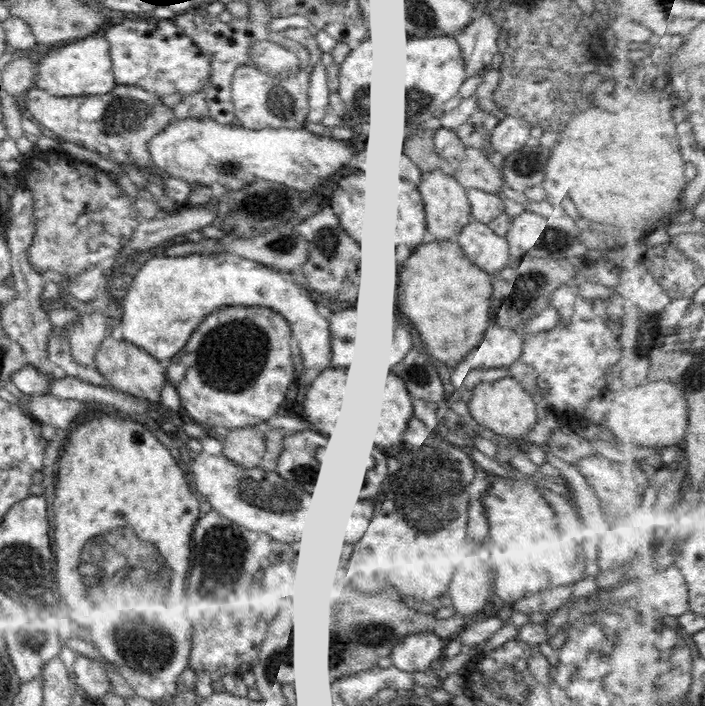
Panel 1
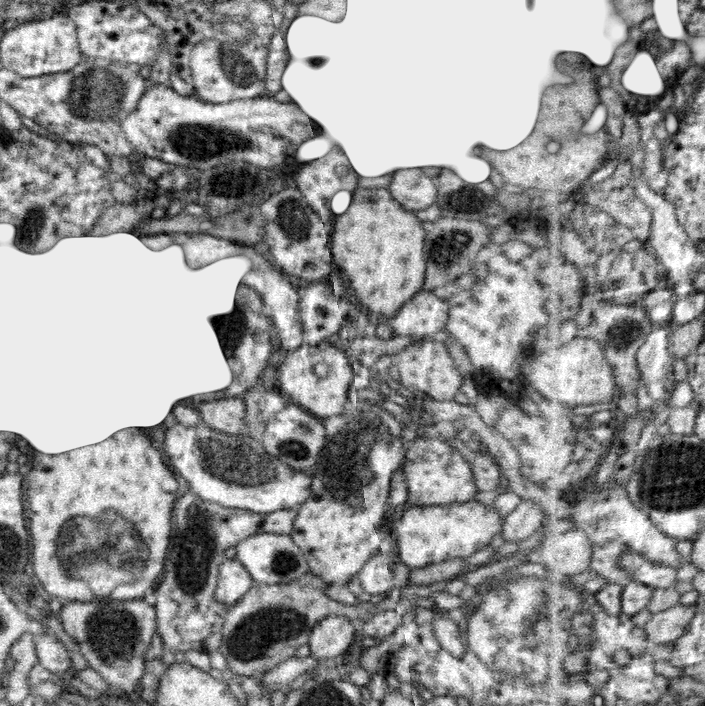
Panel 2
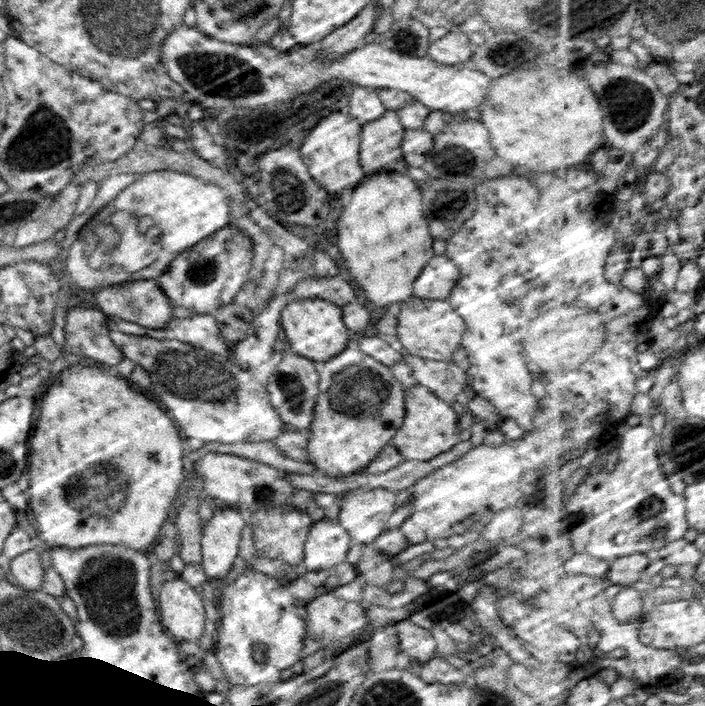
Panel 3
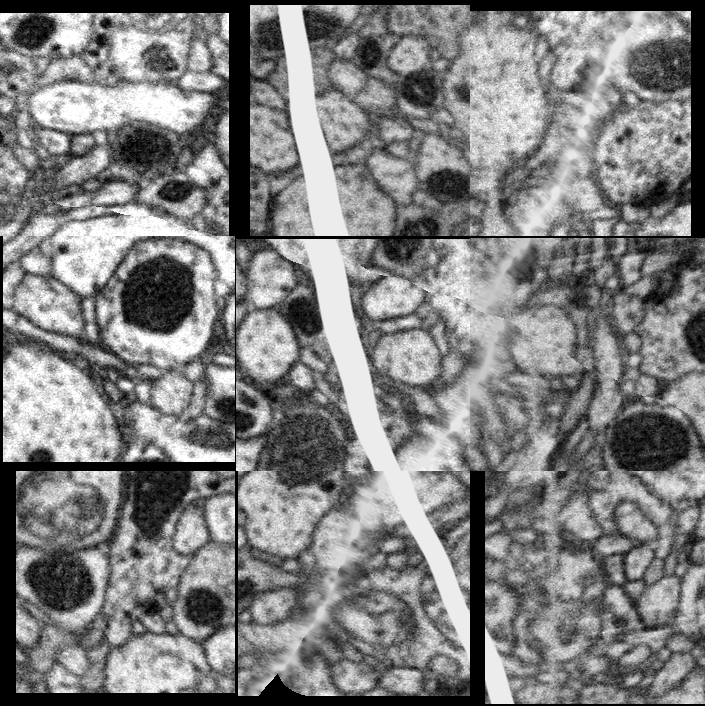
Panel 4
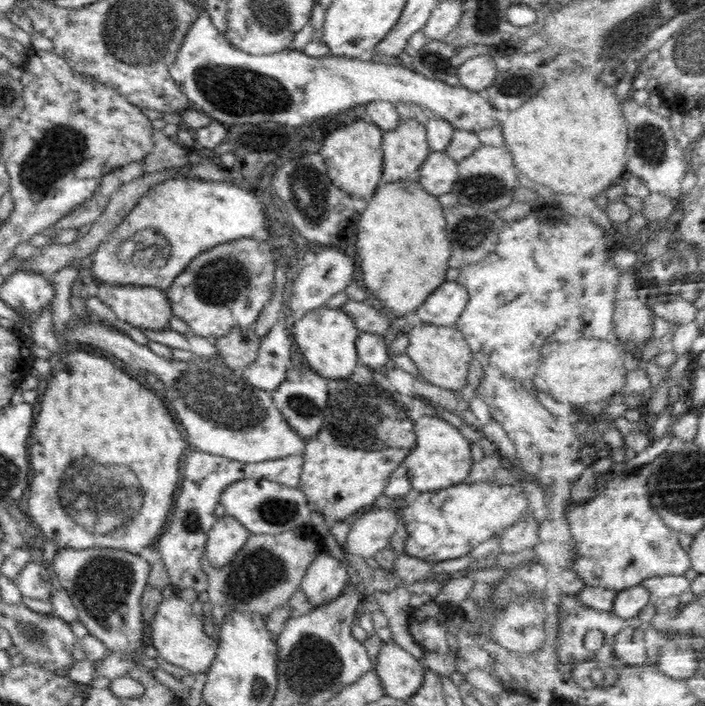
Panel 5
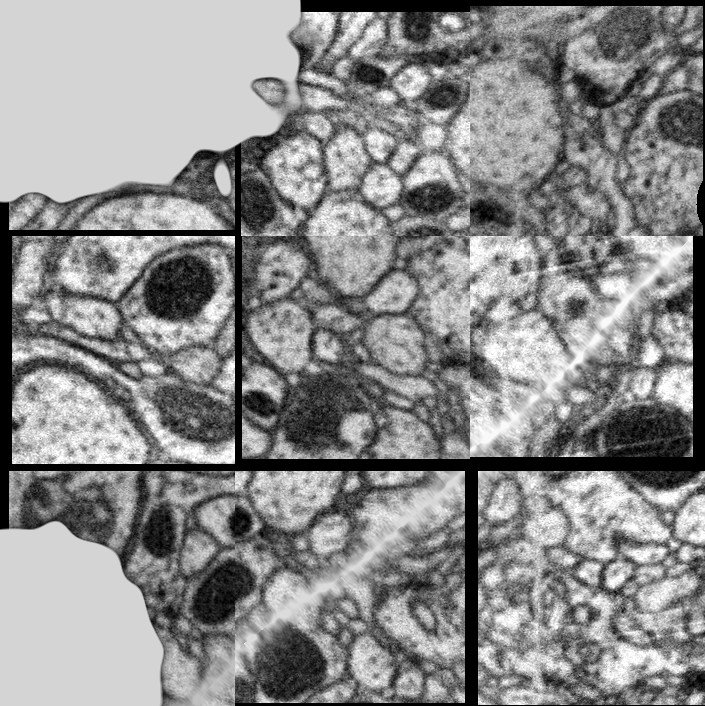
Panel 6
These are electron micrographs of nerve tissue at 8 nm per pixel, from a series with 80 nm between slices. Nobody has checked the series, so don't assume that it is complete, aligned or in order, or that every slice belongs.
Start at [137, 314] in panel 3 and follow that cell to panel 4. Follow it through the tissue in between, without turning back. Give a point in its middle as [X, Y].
[43, 300]

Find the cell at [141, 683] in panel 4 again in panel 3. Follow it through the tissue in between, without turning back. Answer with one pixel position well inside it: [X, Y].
[180, 604]

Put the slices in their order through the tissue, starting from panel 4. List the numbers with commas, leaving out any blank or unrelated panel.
4, 1, 2, 6, 5, 3

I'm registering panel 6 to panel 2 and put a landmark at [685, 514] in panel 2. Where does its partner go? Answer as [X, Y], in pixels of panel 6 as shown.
[669, 488]

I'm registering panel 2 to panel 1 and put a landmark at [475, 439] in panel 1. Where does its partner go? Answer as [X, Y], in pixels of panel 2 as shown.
[402, 403]

